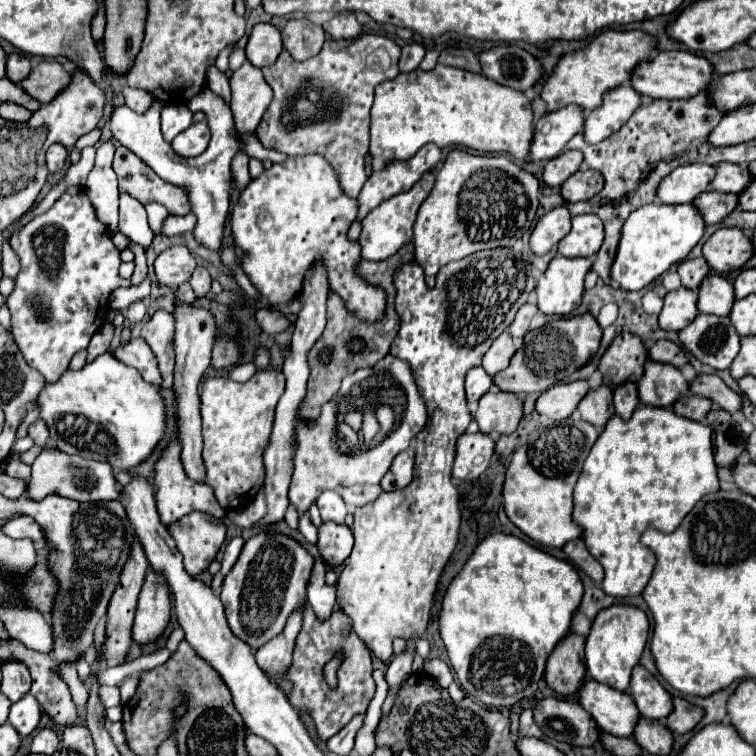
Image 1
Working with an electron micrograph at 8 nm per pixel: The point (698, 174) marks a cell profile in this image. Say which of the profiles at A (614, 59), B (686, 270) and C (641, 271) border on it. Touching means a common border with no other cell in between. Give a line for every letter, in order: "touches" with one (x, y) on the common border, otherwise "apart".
A: apart
B: apart
C: touches (674, 203)

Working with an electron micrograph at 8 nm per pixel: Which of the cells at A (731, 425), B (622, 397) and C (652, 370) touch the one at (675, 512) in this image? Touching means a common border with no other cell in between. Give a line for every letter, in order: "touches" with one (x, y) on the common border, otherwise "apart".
A: touches (712, 443)
B: touches (631, 414)
C: touches (656, 405)

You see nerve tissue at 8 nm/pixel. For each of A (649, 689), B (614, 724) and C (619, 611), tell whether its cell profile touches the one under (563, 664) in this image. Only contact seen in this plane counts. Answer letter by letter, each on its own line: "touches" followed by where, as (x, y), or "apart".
A: apart
B: touches (582, 685)
C: touches (584, 658)

